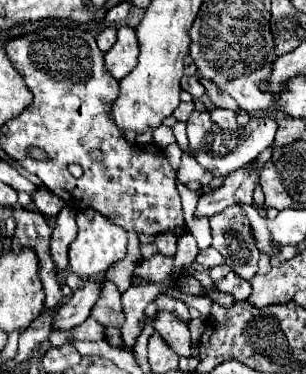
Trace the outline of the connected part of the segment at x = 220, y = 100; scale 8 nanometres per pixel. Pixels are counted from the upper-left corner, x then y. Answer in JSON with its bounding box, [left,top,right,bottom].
[199,78,239,112]

